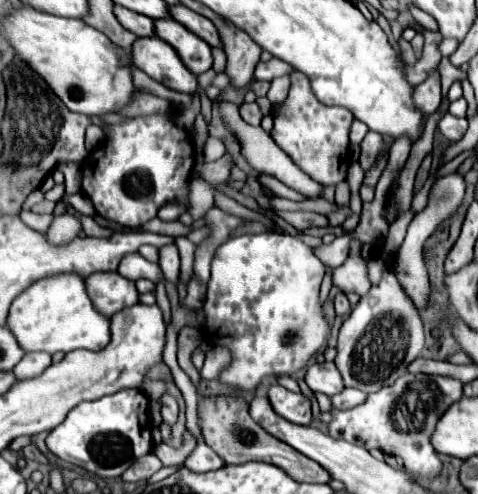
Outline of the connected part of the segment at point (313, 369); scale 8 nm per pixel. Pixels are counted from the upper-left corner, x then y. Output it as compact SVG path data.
M324 361L324 363L320 363L320 365L318 365L318 363L310 365L310 367L306 369L304 381L306 381L306 385L308 385L314 393L324 393L324 395L328 395L328 397L332 397L332 395L336 395L336 393L340 393L340 391L344 389L342 377L340 377L336 365L334 365L334 363L328 363L328 361Z

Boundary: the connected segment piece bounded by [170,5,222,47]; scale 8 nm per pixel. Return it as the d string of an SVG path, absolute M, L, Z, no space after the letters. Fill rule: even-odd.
M170 5L170 17L176 19L178 23L182 23L186 29L190 29L200 39L204 39L210 47L222 47L218 31L216 31L216 27L212 25L210 19L206 19L206 17L194 13L194 11L190 11L184 5Z

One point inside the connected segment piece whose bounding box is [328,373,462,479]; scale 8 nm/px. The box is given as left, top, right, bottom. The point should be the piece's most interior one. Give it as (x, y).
(399, 419)

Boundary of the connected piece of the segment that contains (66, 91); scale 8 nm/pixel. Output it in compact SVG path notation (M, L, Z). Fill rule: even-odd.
M24 5L2 21L2 33L16 53L46 79L52 91L74 113L88 117L116 113L140 91L132 81L128 53L82 19L64 19Z

